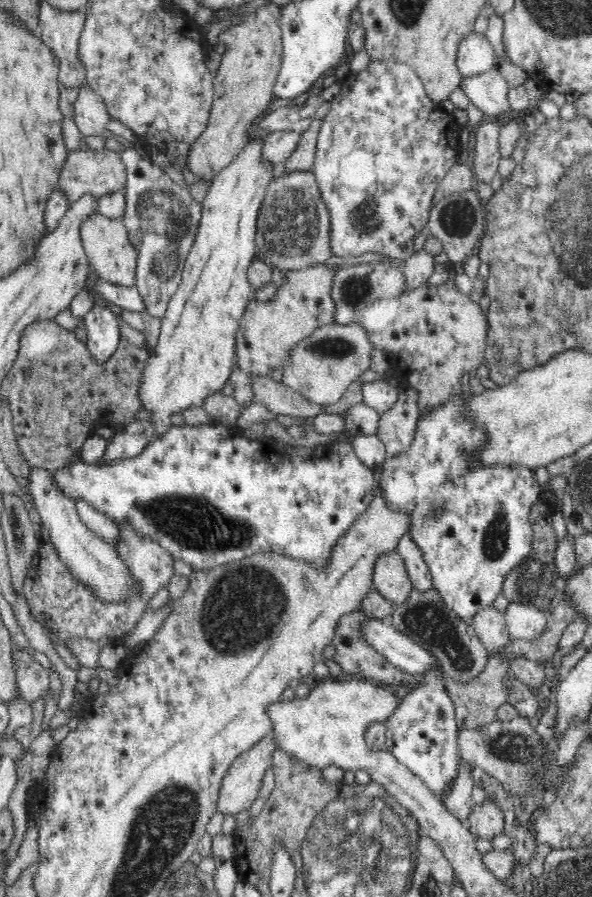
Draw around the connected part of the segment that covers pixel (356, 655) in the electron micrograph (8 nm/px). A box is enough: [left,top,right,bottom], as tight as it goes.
[333,608,423,688]

